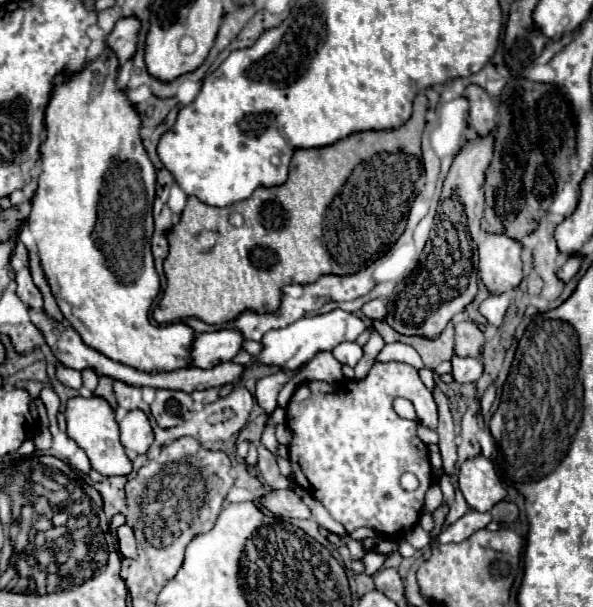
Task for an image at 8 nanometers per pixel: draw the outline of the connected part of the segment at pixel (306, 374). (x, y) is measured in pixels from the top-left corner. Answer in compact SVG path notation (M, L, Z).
M320 352L316 354L316 358L312 358L310 362L306 362L298 374L286 382L286 386L280 390L280 396L278 396L278 406L286 408L288 400L290 400L290 394L296 390L298 384L304 384L308 380L322 380L322 382L340 382L344 380L344 374L342 374L342 364L334 358L332 352Z

